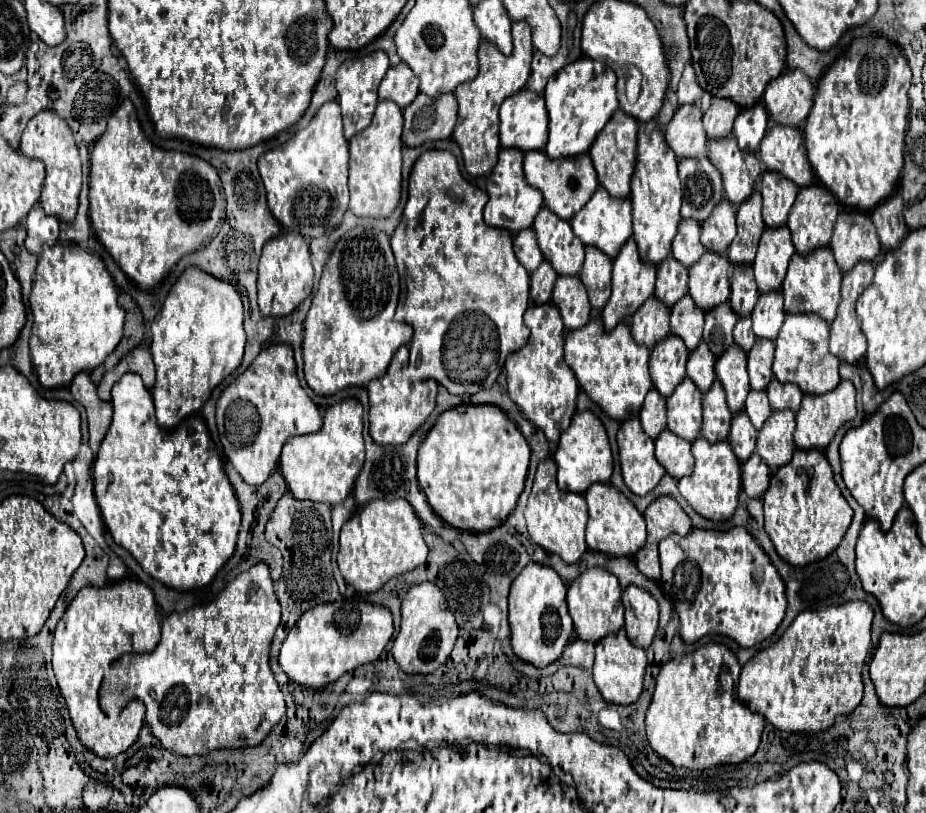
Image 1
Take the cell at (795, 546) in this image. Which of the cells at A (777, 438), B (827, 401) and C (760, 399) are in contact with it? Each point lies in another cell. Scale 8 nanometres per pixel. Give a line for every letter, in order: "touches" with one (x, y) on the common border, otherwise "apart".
A: touches (786, 463)
B: touches (811, 448)
C: apart

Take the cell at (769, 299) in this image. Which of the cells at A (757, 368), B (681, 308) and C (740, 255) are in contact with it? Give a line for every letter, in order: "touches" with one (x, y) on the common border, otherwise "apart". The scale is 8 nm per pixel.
A: touches (766, 338)
B: apart
C: apart

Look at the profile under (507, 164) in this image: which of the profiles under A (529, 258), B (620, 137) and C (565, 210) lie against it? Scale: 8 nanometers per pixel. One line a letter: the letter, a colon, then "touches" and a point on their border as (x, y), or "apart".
A: touches (521, 230)
B: apart
C: touches (528, 183)

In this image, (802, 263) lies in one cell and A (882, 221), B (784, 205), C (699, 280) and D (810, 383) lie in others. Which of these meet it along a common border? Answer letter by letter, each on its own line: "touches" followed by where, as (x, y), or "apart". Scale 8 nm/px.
A: apart
B: apart
C: apart
D: touches (810, 312)

